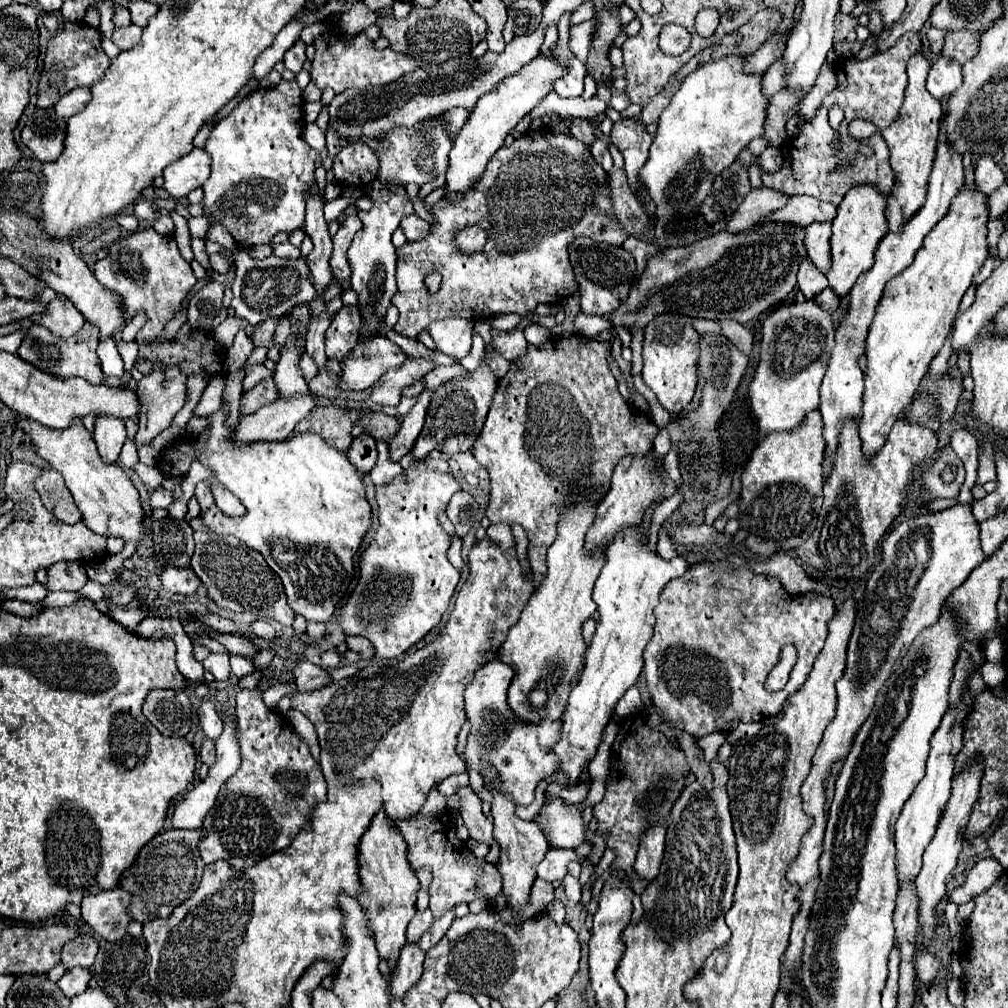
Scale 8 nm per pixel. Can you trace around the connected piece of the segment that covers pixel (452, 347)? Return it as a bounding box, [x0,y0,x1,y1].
[429,321,473,359]

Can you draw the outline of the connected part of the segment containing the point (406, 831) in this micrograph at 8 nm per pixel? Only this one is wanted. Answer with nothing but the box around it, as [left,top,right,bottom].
[397,785,501,919]

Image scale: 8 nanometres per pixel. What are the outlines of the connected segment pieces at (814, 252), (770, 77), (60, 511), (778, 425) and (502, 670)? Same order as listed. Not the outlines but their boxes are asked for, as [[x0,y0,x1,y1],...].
[[805,221,831,273],[763,59,783,97],[35,469,81,525],[749,301,835,435],[465,661,557,805]]

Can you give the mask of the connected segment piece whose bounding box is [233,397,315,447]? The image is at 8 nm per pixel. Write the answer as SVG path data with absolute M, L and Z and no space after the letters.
M293 397L293 401L277 399L257 413L241 417L233 431L233 441L237 447L257 441L285 441L313 407L313 397Z

